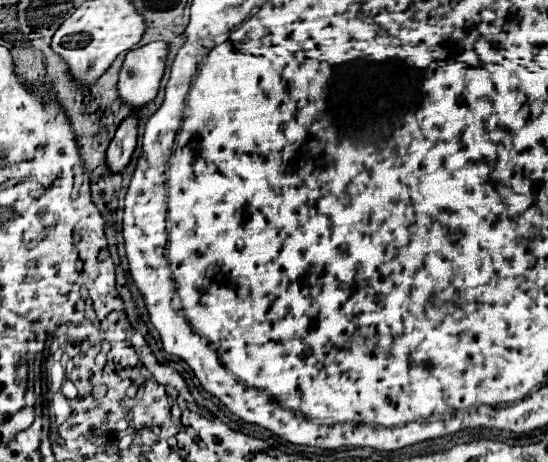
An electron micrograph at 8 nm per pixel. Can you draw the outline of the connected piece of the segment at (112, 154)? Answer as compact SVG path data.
M132 112L116 130L114 140L108 148L108 168L112 172L120 172L132 158L132 152L138 142L138 112Z

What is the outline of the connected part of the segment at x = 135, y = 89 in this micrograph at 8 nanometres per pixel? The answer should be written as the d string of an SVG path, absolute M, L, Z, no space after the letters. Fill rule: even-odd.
M150 42L136 46L126 54L120 70L118 92L132 108L142 108L156 98L160 80L164 76L168 56L168 42Z

